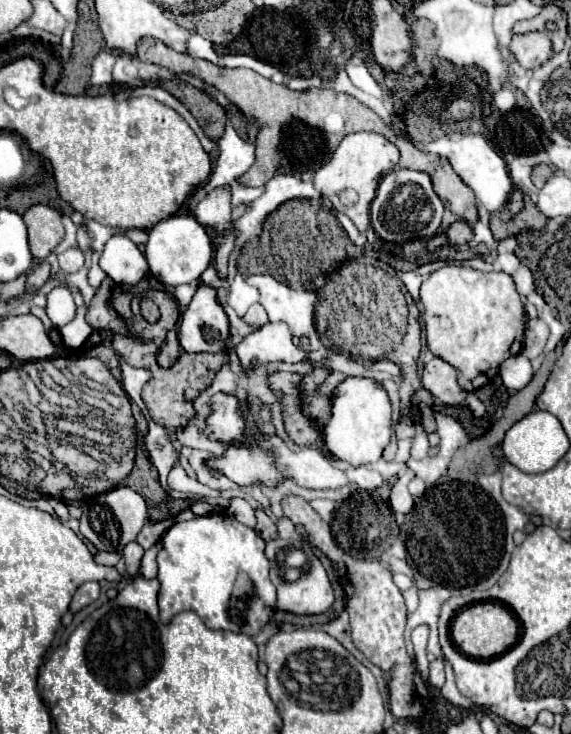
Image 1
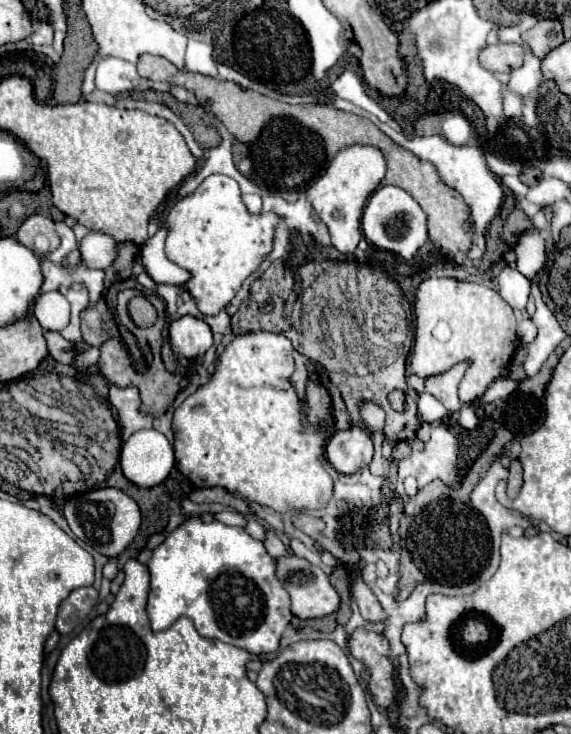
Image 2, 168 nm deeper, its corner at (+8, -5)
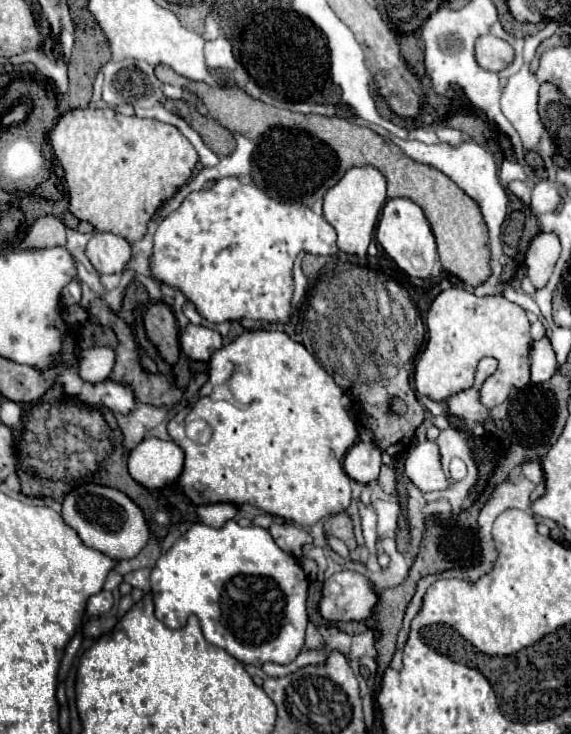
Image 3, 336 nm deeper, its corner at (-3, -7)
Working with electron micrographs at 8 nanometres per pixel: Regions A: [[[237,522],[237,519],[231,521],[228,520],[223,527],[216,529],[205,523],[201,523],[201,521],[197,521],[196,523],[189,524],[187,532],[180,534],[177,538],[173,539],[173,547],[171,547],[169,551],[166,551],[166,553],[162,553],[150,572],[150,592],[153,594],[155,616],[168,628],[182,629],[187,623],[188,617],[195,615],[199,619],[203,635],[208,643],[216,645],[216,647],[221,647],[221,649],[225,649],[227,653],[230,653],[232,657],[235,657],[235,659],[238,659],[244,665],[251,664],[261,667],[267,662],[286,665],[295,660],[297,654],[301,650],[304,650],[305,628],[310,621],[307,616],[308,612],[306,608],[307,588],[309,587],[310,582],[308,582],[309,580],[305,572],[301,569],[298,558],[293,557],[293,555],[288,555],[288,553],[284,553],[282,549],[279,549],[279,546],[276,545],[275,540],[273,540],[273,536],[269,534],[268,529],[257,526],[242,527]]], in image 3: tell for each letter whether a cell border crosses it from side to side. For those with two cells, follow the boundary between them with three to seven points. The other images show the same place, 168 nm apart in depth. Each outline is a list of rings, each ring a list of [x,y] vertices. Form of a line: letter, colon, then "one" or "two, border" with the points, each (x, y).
A: one

